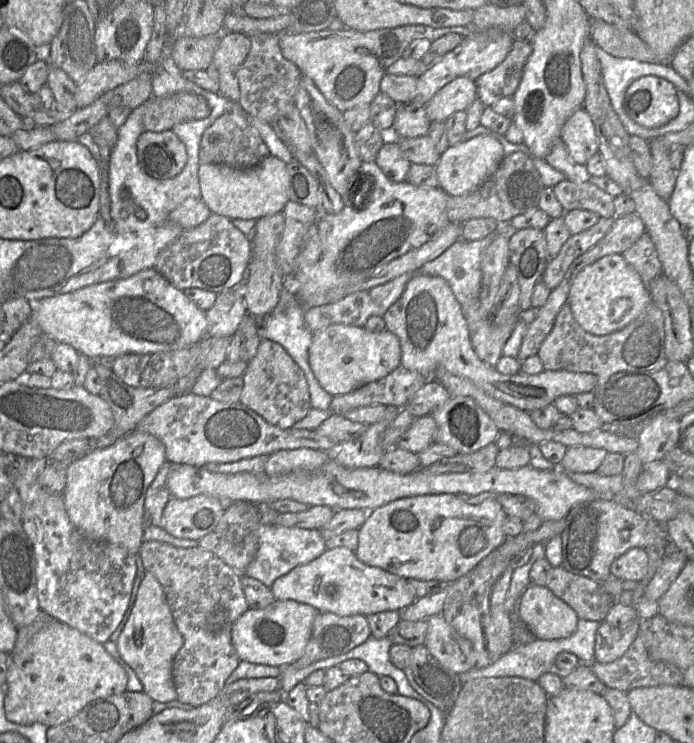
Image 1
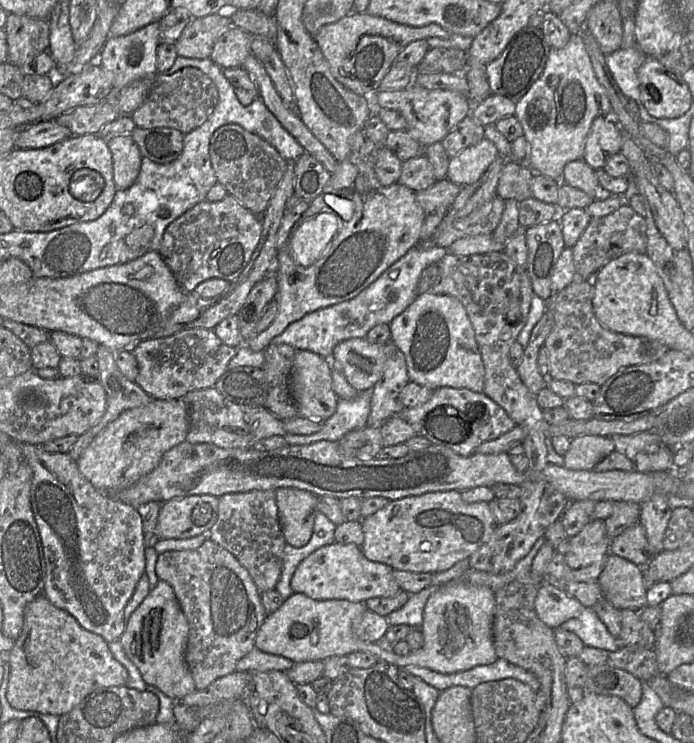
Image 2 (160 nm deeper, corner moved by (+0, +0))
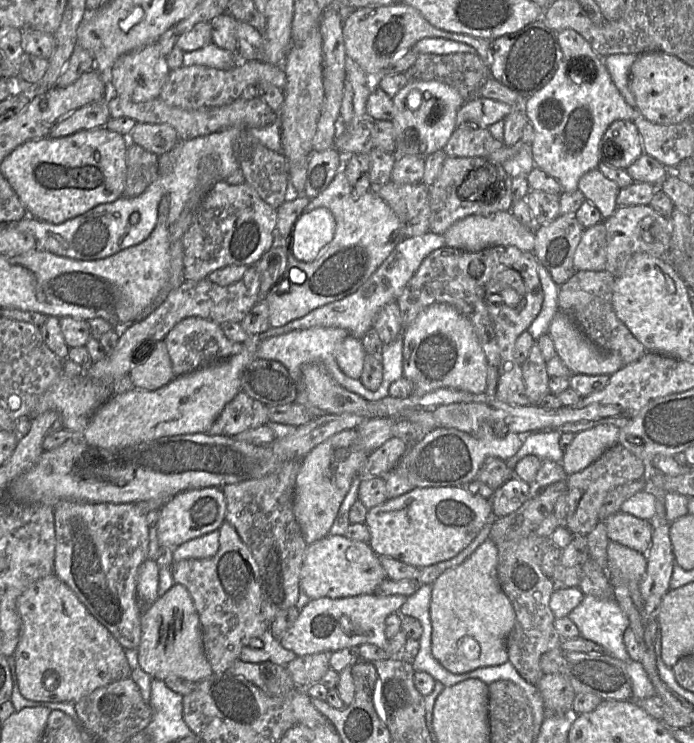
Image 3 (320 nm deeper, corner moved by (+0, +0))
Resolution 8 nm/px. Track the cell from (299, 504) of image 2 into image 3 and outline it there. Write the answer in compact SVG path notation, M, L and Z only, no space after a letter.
M353 429L335 434L301 460L301 468L296 477L294 489L293 513L307 545L329 534L352 482L368 456L358 431Z

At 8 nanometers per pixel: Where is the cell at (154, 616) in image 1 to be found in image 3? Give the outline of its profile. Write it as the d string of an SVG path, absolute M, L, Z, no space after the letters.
M175 583L164 595L144 607L141 642L137 648L140 667L152 678L178 677L198 683L213 673L205 655L199 615L185 586Z

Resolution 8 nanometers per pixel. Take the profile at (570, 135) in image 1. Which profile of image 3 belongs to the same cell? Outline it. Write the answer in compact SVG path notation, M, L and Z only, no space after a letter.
M616 120L609 125L600 143L600 162L626 169L642 154L642 140L634 121Z

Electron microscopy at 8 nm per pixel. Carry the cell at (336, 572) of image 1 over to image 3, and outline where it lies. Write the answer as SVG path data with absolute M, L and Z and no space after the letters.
M328 534L307 546L300 572L300 588L311 599L344 598L372 594L386 578L380 557L368 543Z

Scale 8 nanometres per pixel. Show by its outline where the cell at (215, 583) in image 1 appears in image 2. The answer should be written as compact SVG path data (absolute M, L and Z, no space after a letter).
M207 539L194 550L159 554L155 572L172 586L189 623L185 662L195 690L203 690L216 679L235 672L238 661L255 647L256 636L267 617L261 593L247 569L232 553Z

